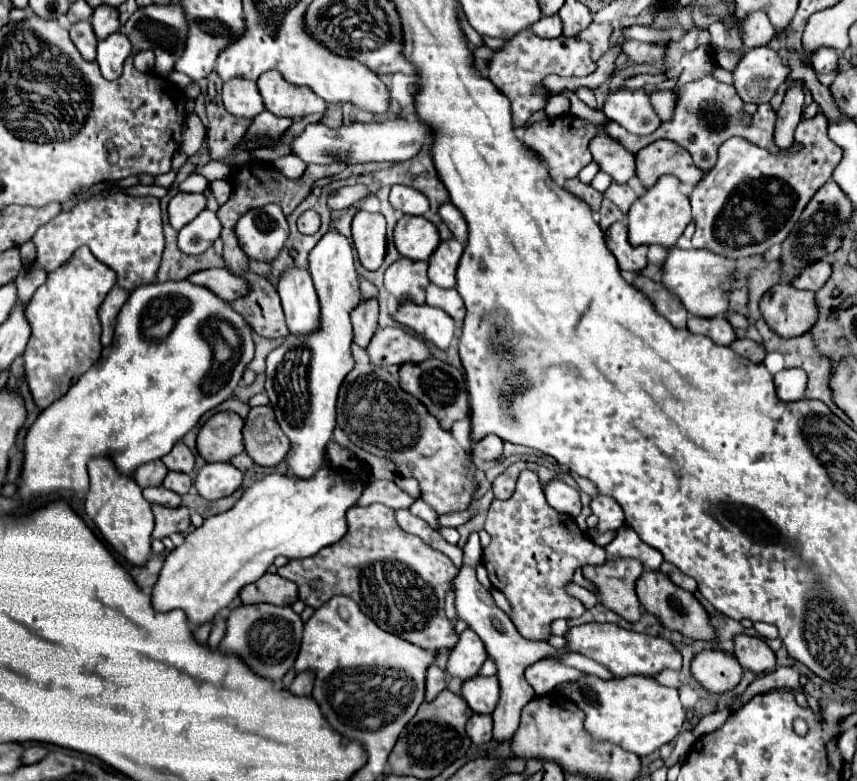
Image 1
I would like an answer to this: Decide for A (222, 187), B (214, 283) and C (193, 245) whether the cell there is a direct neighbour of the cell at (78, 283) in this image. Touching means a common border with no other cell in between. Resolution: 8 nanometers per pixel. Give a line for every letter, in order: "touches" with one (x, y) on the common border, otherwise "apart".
A: apart
B: apart
C: apart

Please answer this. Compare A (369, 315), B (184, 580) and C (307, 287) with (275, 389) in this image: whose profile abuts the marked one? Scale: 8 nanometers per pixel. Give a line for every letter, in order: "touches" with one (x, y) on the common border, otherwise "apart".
A: touches (350, 320)
B: touches (307, 478)
C: touches (319, 307)

